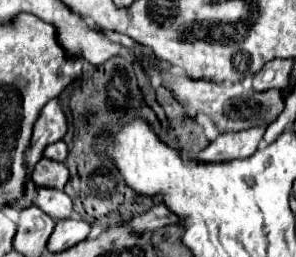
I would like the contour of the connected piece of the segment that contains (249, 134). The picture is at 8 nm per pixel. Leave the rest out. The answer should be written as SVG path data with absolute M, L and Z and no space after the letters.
M251 127L247 131L237 131L235 135L219 135L207 149L203 149L197 159L205 161L227 161L227 159L243 159L253 155L259 147L259 141L265 133L265 127Z

